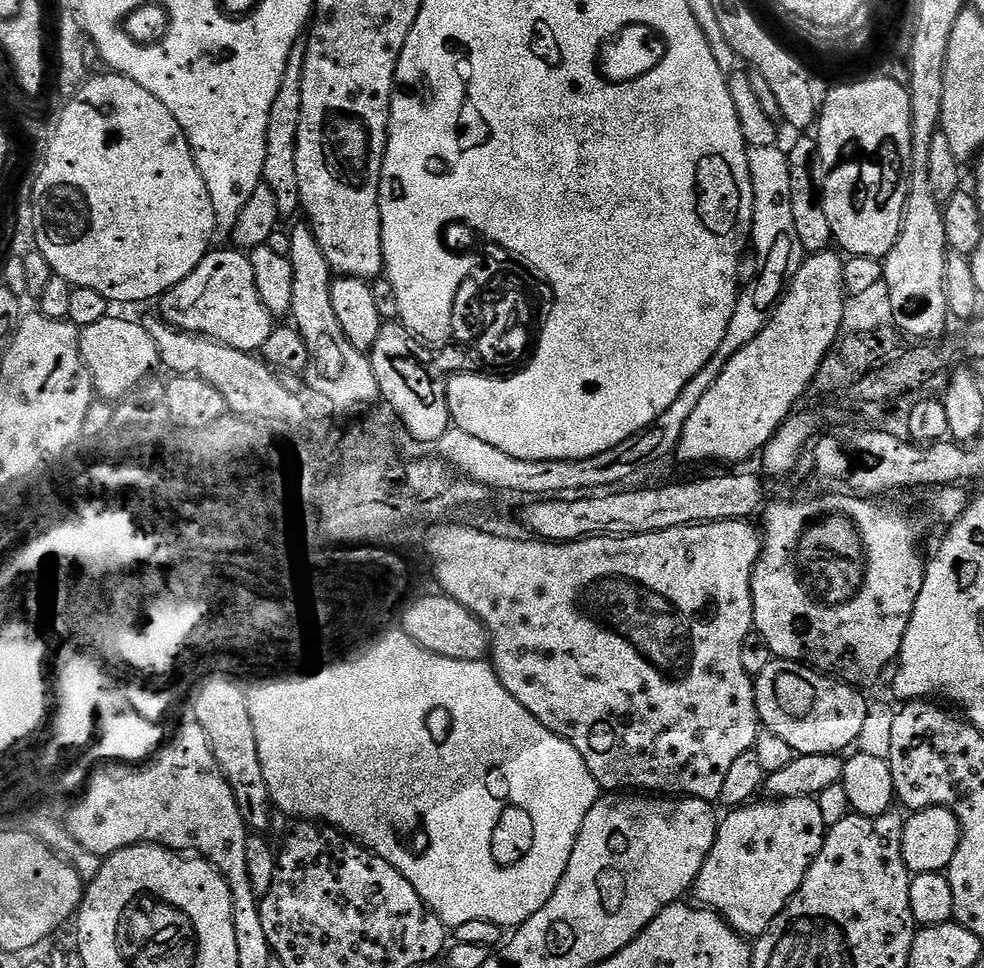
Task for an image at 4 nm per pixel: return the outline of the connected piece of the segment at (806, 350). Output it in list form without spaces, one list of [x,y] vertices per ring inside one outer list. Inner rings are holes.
[[[835,251],[813,252],[801,263],[798,274],[790,283],[780,303],[768,318],[768,324],[718,374],[714,386],[706,390],[706,395],[698,401],[698,406],[690,413],[686,426],[682,426],[682,438],[678,456],[692,464],[704,464],[713,460],[716,464],[740,464],[759,453],[772,440],[772,435],[780,425],[793,415],[796,403],[811,389],[812,380],[822,366],[823,358],[837,337],[841,335],[846,289],[844,287],[843,259],[835,256]]]

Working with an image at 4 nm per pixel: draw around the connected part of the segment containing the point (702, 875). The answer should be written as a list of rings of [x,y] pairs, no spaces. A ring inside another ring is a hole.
[[[798,796],[781,798],[764,798],[759,802],[749,802],[735,810],[727,813],[728,817],[719,821],[716,829],[716,841],[710,850],[710,854],[706,858],[706,862],[702,866],[700,873],[696,875],[696,882],[694,885],[694,893],[696,892],[695,899],[699,901],[703,907],[719,913],[728,921],[736,932],[740,933],[745,938],[758,938],[770,926],[770,922],[774,922],[774,918],[778,918],[778,914],[790,902],[792,895],[797,892],[802,886],[802,882],[806,878],[806,870],[814,862],[816,855],[822,850],[824,845],[824,833],[826,826],[822,822],[822,810],[818,810],[818,802],[811,796]]]

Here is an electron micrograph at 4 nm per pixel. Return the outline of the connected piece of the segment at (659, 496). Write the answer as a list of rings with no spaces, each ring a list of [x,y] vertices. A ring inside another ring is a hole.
[[[740,472],[737,476],[708,476],[705,480],[688,480],[685,484],[664,484],[661,488],[640,488],[637,492],[620,491],[624,490],[584,494],[579,498],[536,498],[525,506],[522,523],[533,537],[567,542],[582,540],[585,536],[631,536],[638,532],[681,528],[687,524],[743,520],[751,517],[751,512],[759,513],[765,503],[759,478],[748,472]]]

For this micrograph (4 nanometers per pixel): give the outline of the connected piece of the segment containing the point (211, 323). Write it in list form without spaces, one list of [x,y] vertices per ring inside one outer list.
[[[228,246],[221,248],[224,248],[221,252],[209,251],[208,255],[202,258],[202,262],[198,262],[198,266],[186,279],[178,282],[178,286],[174,286],[159,297],[159,315],[172,327],[180,329],[181,332],[198,332],[200,335],[209,336],[211,340],[222,342],[234,350],[259,353],[263,349],[266,338],[270,338],[272,333],[273,314],[264,305],[258,294],[258,285],[254,282],[254,266],[251,259],[243,251],[233,250]]]

